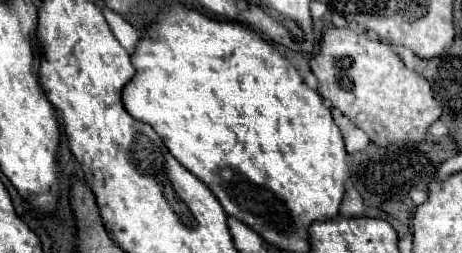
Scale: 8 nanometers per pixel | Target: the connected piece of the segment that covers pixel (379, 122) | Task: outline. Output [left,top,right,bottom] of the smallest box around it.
[310,28,442,146]

